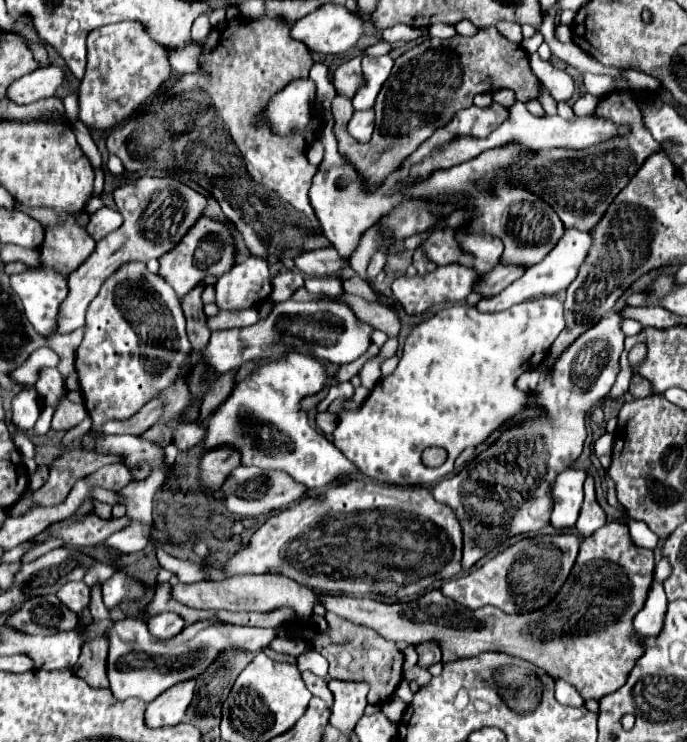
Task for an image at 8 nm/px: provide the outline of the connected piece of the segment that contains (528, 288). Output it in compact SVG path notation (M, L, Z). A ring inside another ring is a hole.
M566 229L564 237L558 241L558 245L538 263L538 265L532 265L530 269L526 269L526 273L516 279L514 283L510 283L504 291L500 291L498 295L492 295L492 297L484 297L478 301L476 309L480 311L486 311L486 313L494 313L494 311L504 311L516 303L522 303L526 299L532 299L532 297L544 297L544 295L556 295L560 291L566 291L568 285L576 279L578 275L578 269L580 265L584 263L588 251L590 251L590 245L592 245L594 237L590 233L580 233L576 229Z

